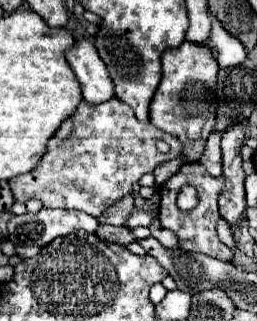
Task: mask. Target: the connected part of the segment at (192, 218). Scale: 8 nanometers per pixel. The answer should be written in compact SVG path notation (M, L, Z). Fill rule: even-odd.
M185 163L181 165L181 169L167 181L161 185L161 205L159 205L159 221L165 229L171 229L173 233L177 233L179 237L179 247L185 251L199 251L205 255L211 255L215 259L221 261L231 261L233 257L233 249L229 249L227 245L223 245L217 237L217 221L219 221L219 209L217 209L217 197L221 193L223 187L223 177L211 177L207 173L207 169L201 163ZM183 185L193 185L199 191L199 205L191 211L179 211L175 201L177 201L177 193Z

